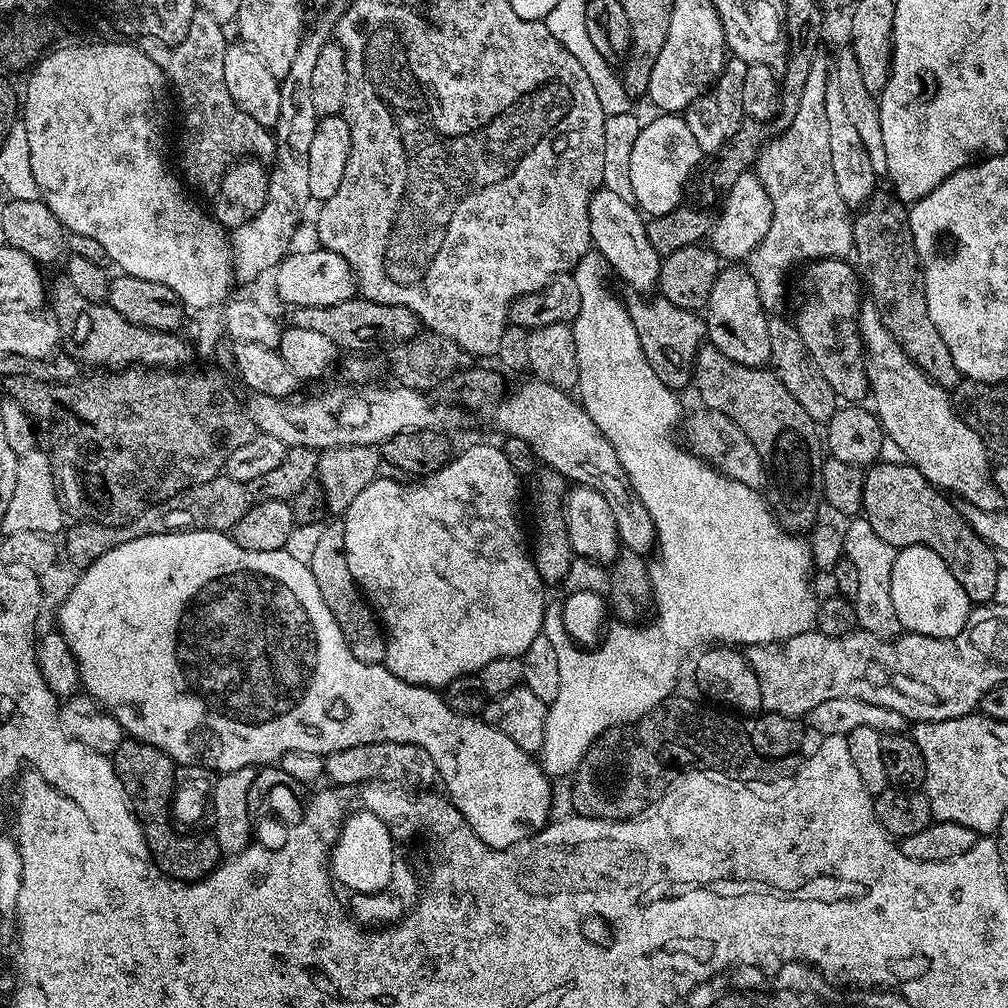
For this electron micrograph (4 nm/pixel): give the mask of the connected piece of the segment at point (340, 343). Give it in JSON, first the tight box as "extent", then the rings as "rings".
{"extent":[290,298,422,350],"rings":[[[363,298],[334,302],[334,306],[292,308],[290,314],[292,314],[291,323],[295,327],[302,330],[318,330],[318,334],[330,338],[330,342],[334,342],[340,350],[364,350],[367,344],[380,343],[395,346],[402,340],[414,338],[422,328],[420,320],[410,310]]]}

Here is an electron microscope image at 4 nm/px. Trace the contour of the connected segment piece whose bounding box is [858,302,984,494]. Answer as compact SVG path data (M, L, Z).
M868 302L861 307L858 313L860 325L860 336L864 339L864 368L868 372L868 387L870 397L872 396L871 407L880 420L880 426L884 429L884 435L894 438L898 446L902 446L902 454L905 461L913 464L924 477L932 483L935 488L945 493L964 492L971 484L982 485L984 476L984 449L980 447L981 439L976 434L969 432L945 403L944 395L941 395L941 387L935 384L928 375L911 360L902 350L902 346L890 334L890 330L882 322L875 304Z

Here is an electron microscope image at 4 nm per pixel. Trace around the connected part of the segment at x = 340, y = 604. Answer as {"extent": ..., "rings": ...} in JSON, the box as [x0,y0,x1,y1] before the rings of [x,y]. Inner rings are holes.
{"extent":[307,522,388,664],"rings":[[[328,522],[320,528],[318,547],[314,549],[314,554],[307,566],[314,574],[314,582],[318,582],[318,594],[322,594],[322,602],[326,602],[326,606],[330,606],[330,614],[334,614],[354,658],[367,664],[381,663],[388,645],[386,632],[377,613],[373,611],[364,593],[360,591],[360,585],[350,574],[350,566],[344,557],[343,523],[331,524]]]}

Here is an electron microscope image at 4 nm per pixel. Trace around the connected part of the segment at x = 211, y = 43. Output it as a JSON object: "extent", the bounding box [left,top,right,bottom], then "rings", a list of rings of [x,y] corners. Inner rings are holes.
{"extent":[143,10,276,189],"rings":[[[198,10],[190,22],[190,34],[181,44],[165,46],[160,40],[149,36],[143,37],[144,53],[158,65],[173,85],[184,88],[184,129],[180,132],[180,152],[184,155],[184,172],[182,176],[189,185],[197,184],[200,188],[215,189],[225,172],[241,158],[255,158],[268,162],[276,155],[276,137],[269,129],[262,127],[250,114],[246,114],[230,98],[230,90],[226,90],[226,70],[224,55],[229,41],[224,40],[221,21],[215,20],[209,12]]]}

